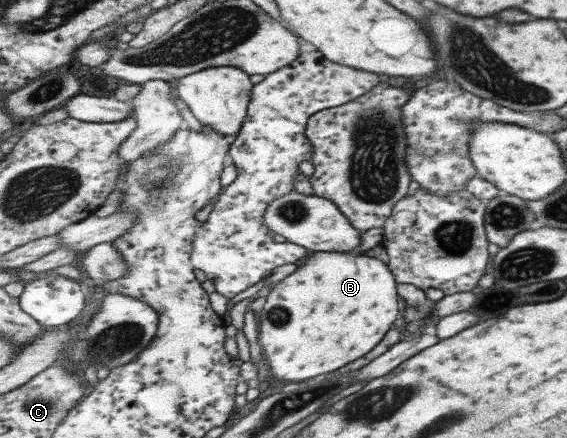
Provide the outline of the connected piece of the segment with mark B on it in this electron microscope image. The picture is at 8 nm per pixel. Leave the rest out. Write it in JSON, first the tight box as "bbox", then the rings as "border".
{"bbox":[258,251,400,384],"border":[[[319,251],[310,253],[296,271],[283,278],[270,290],[258,314],[258,345],[270,371],[284,384],[294,384],[333,373],[355,359],[365,357],[386,338],[400,317],[397,283],[391,267],[358,251]]]}

